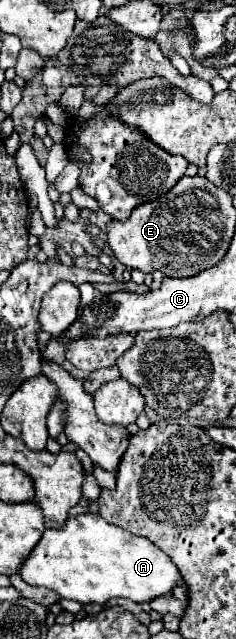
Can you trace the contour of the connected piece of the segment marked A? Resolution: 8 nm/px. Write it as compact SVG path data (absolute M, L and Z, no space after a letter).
M80 514L74 518L68 518L64 528L60 530L46 530L42 540L36 544L30 558L22 564L20 576L30 586L44 586L60 594L60 598L76 600L80 604L106 604L110 598L128 598L134 602L150 602L152 598L160 598L166 594L172 594L174 586L182 582L182 574L178 566L170 560L170 556L152 544L146 538L134 536L126 530L120 530L118 526L106 524L100 514Z

